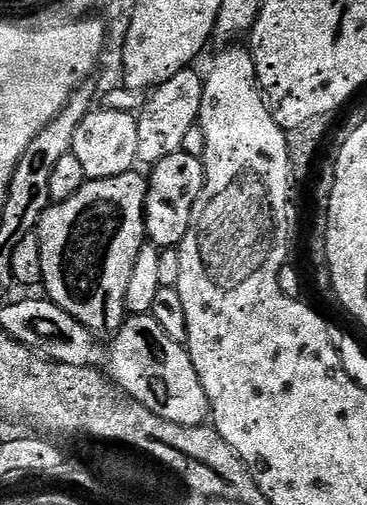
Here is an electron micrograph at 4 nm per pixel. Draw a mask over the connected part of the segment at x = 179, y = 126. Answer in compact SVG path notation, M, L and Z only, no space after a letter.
M185 67L171 81L163 81L163 85L152 88L145 108L137 115L139 125L138 160L142 164L152 165L163 161L163 157L171 157L171 153L181 150L183 140L192 127L198 126L203 105L203 89L205 81L202 72L193 67Z

